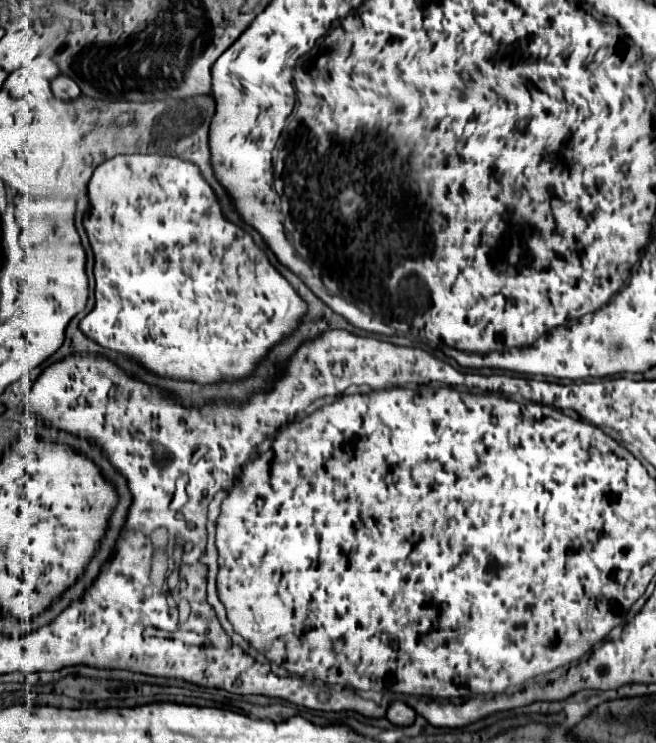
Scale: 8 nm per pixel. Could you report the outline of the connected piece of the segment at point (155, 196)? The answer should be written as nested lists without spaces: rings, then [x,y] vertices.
[[[117,155],[113,159],[107,159],[101,163],[91,181],[89,181],[89,209],[85,213],[83,225],[89,235],[89,243],[95,253],[95,307],[89,315],[81,321],[81,331],[97,341],[101,347],[107,347],[111,351],[125,353],[129,357],[135,357],[143,367],[149,371],[155,371],[157,375],[173,377],[173,379],[187,379],[197,383],[217,383],[217,381],[231,381],[237,377],[247,377],[257,361],[279,343],[281,335],[291,333],[297,325],[301,315],[307,311],[305,301],[291,289],[291,285],[283,279],[283,275],[277,273],[277,269],[269,263],[267,255],[259,251],[259,247],[253,243],[251,235],[239,229],[237,225],[229,223],[221,215],[221,207],[217,203],[215,193],[205,183],[205,179],[199,175],[197,167],[189,161],[181,161],[177,157],[159,157],[159,155]]]

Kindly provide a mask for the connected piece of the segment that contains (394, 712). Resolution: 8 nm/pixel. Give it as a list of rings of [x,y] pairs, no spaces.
[[[393,703],[387,711],[387,719],[393,723],[393,725],[399,725],[399,727],[407,727],[407,725],[413,725],[415,721],[415,711],[405,705],[405,703]]]

